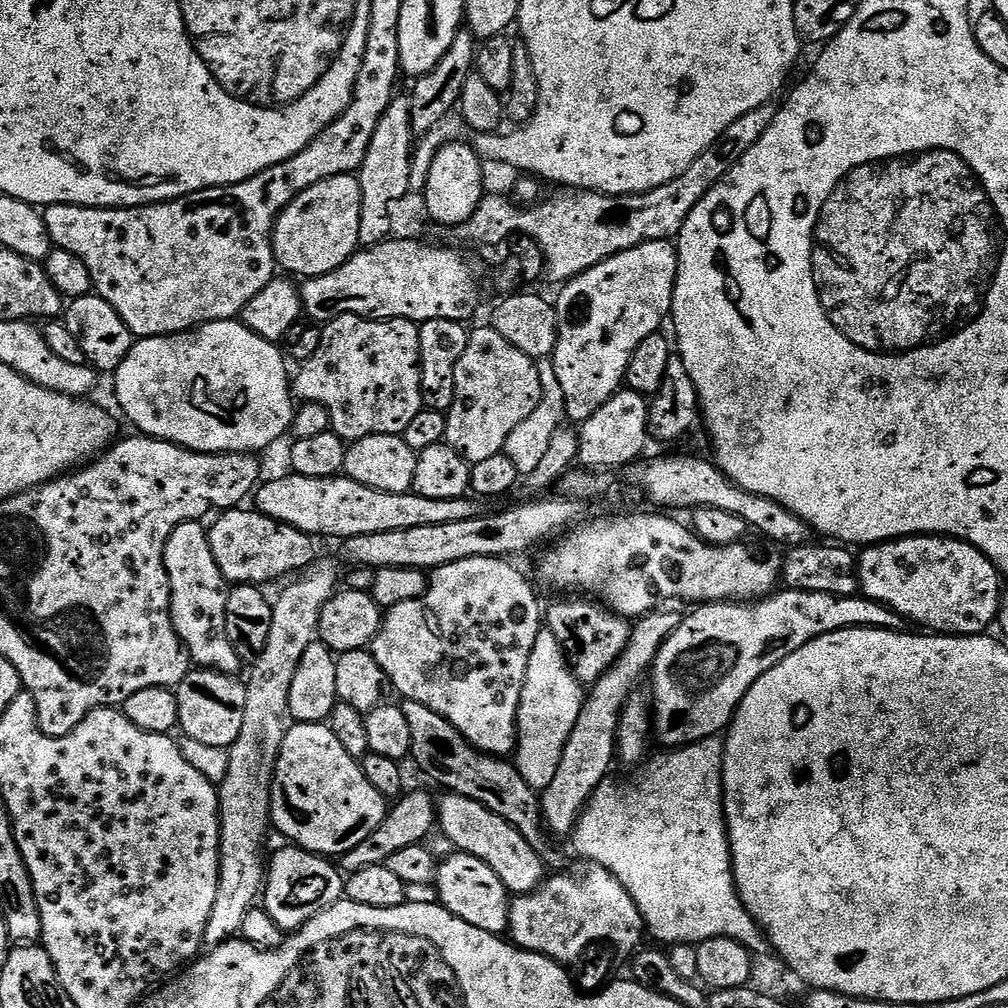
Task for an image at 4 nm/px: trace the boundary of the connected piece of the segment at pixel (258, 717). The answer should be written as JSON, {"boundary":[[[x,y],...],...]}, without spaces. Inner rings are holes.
{"boundary":[[[320,568],[317,572],[308,570],[296,580],[272,604],[272,617],[267,617],[266,631],[262,636],[262,647],[255,660],[251,661],[252,673],[246,679],[246,710],[242,718],[242,730],[238,738],[227,749],[228,769],[224,772],[224,781],[219,781],[218,795],[220,798],[220,881],[218,894],[213,908],[216,916],[210,914],[212,928],[204,928],[203,936],[212,936],[212,946],[223,944],[220,936],[227,940],[233,939],[241,931],[245,916],[261,899],[264,878],[266,875],[266,852],[264,856],[264,835],[270,832],[270,757],[277,747],[278,741],[286,731],[286,713],[288,711],[288,695],[290,682],[294,678],[294,670],[306,654],[306,650],[317,639],[316,623],[319,620],[322,606],[337,591],[338,576],[328,568]]]}

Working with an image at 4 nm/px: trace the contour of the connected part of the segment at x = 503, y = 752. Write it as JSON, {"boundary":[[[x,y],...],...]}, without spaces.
{"boundary":[[[483,556],[482,558],[466,558],[462,562],[454,562],[435,569],[427,581],[427,588],[422,595],[410,601],[398,602],[397,605],[383,613],[380,629],[370,645],[372,657],[384,671],[385,681],[391,687],[393,684],[405,696],[405,701],[426,706],[431,712],[441,716],[443,720],[448,720],[450,726],[457,728],[465,741],[471,744],[476,751],[495,758],[507,757],[513,751],[517,741],[516,713],[519,708],[520,687],[524,684],[528,656],[531,654],[538,635],[538,628],[536,628],[536,596],[532,593],[531,586],[524,581],[523,574],[512,564],[515,563],[504,558]]]}

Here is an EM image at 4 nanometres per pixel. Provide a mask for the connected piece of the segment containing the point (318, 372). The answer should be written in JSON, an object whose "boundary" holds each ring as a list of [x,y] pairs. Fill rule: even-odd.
{"boundary":[[[340,316],[329,320],[323,325],[324,337],[320,345],[315,345],[311,356],[303,361],[300,373],[294,376],[294,396],[297,401],[310,404],[321,404],[328,411],[328,422],[331,431],[335,432],[345,442],[365,440],[371,436],[400,436],[414,422],[414,418],[422,410],[422,393],[420,391],[420,343],[418,342],[419,327],[411,320],[363,320],[361,316]]]}

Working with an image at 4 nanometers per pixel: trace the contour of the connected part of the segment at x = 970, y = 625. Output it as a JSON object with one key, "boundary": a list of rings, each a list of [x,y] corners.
{"boundary":[[[906,536],[903,540],[890,540],[886,544],[874,544],[865,547],[861,552],[864,553],[858,556],[858,559],[855,561],[855,569],[858,588],[862,593],[863,599],[872,600],[875,604],[887,608],[889,612],[896,613],[901,621],[913,620],[914,623],[921,624],[924,627],[921,629],[949,636],[979,636],[985,630],[988,630],[988,627],[990,629],[993,627],[1002,597],[1002,590],[1000,590],[1002,577],[997,572],[996,567],[977,548],[970,546],[965,540],[953,540],[950,536]]]}

